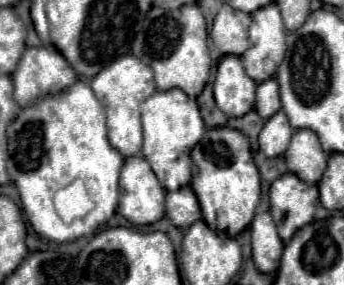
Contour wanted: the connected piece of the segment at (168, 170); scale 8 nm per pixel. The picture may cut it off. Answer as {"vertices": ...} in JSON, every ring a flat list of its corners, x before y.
{"vertices":[[181,89,155,91,141,105,143,119,143,157,149,161,157,179,167,191,189,185,191,181,191,149,201,141,205,133,205,123,199,115,197,101,187,97]]}

